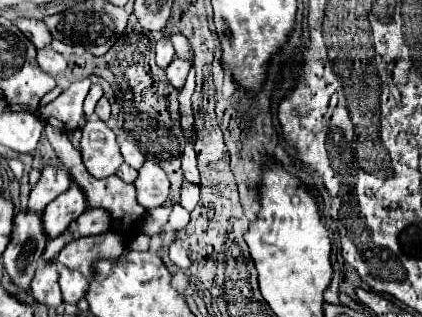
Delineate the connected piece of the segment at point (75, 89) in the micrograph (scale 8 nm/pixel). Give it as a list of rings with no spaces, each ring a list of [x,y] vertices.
[[[88,78],[78,80],[70,84],[56,100],[52,100],[48,106],[40,110],[42,120],[46,120],[50,126],[60,130],[78,130],[86,124],[84,120],[84,98],[90,90],[92,82]]]

